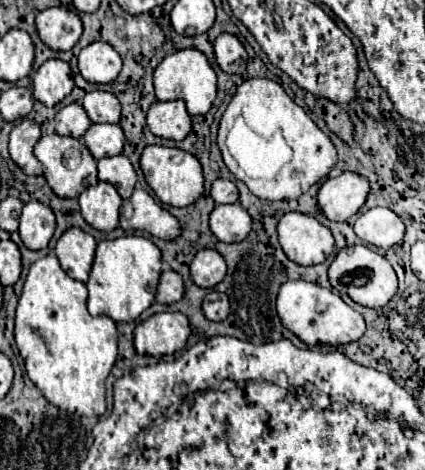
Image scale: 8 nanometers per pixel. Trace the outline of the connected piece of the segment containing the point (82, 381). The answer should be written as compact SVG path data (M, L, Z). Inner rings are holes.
M48 252L30 266L22 296L16 306L16 344L26 364L28 378L42 390L50 404L80 416L102 416L106 412L104 382L116 362L118 330L114 322L100 322L86 310L86 284L72 280L60 266L54 252Z

